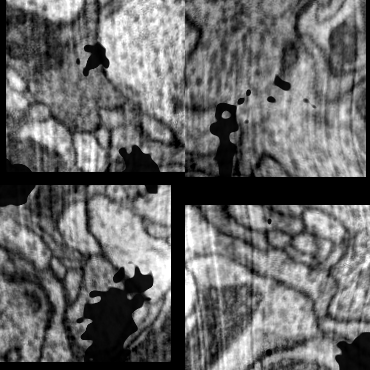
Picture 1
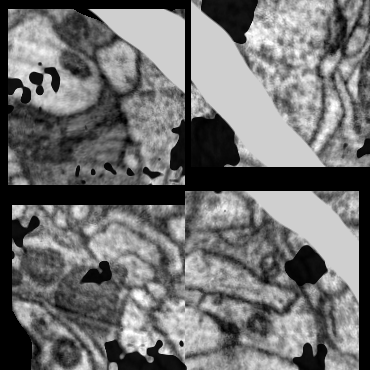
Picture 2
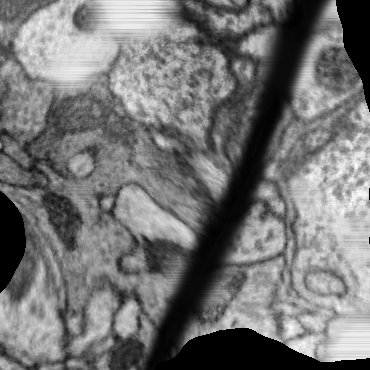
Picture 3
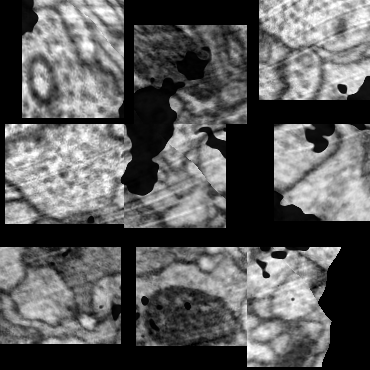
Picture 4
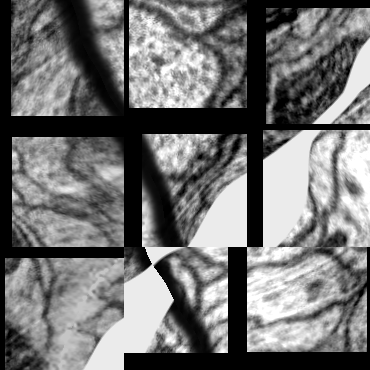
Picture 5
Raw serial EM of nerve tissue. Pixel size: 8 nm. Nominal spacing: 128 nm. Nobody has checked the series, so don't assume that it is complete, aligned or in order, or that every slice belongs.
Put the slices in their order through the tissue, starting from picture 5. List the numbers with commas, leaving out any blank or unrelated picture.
5, 3, 4, 2, 1

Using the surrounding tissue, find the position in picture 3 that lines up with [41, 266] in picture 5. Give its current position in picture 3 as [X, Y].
[55, 260]

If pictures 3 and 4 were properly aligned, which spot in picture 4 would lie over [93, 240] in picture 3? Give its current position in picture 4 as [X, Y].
[225, 303]

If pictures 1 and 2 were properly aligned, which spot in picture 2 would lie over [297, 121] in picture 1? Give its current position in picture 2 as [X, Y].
[345, 134]

